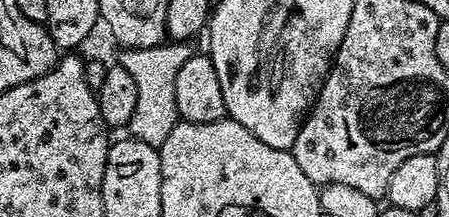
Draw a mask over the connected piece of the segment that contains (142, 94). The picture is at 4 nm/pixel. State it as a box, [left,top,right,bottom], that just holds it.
[120,41,196,147]

